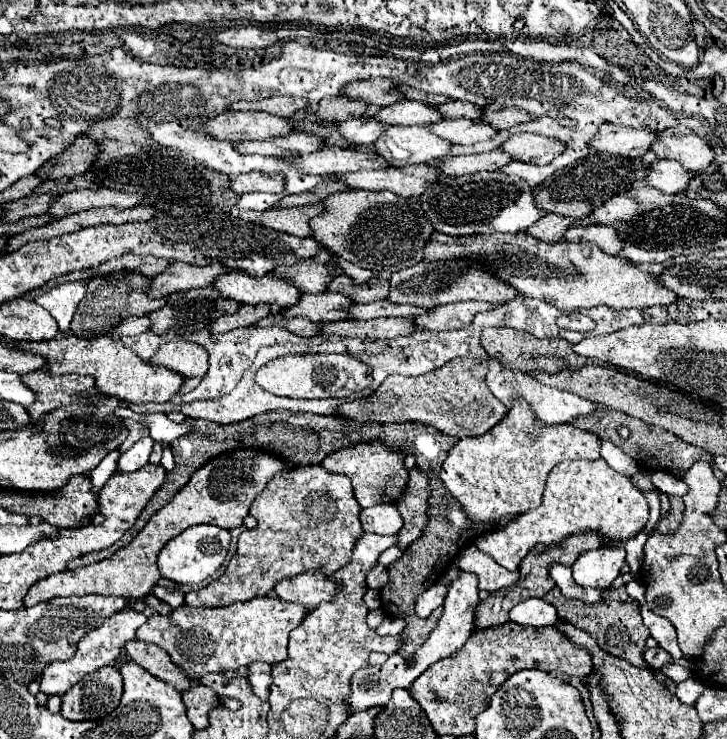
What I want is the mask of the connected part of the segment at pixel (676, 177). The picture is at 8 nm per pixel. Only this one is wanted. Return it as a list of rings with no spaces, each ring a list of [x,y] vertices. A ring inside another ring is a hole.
[[[654,161],[650,163],[650,173],[646,173],[646,185],[654,187],[666,195],[680,193],[688,187],[688,181],[694,177],[694,173],[688,173],[680,167],[678,161]]]

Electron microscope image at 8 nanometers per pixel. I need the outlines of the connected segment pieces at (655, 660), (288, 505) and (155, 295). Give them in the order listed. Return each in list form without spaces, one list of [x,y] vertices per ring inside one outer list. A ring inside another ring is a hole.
[[[652,647],[652,649],[646,649],[646,653],[644,653],[644,661],[648,663],[650,669],[660,669],[662,665],[672,663],[672,657],[670,657],[664,649],[660,649],[660,647]]]
[[[320,465],[294,467],[290,473],[276,475],[250,507],[250,515],[258,519],[258,525],[240,535],[236,555],[216,581],[186,593],[186,605],[226,607],[238,601],[266,597],[278,581],[310,569],[322,571],[324,575],[336,573],[350,561],[352,547],[362,535],[358,513],[360,505],[348,477],[328,473]]]
[[[172,263],[170,267],[166,267],[164,273],[156,275],[150,281],[148,297],[150,299],[160,299],[160,297],[168,297],[170,293],[208,287],[218,275],[222,275],[226,271],[230,271],[230,269],[226,269],[222,263],[214,263],[214,265],[206,265],[206,267],[194,267],[194,265],[186,265],[186,263]]]

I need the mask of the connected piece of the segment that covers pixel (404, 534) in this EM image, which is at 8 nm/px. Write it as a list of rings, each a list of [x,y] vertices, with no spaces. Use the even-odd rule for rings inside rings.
[[[416,467],[410,469],[410,477],[406,483],[406,491],[400,493],[398,501],[394,501],[394,505],[398,507],[402,519],[404,519],[404,527],[398,531],[398,543],[396,547],[406,549],[406,545],[410,545],[414,539],[420,537],[424,525],[426,525],[426,509],[428,509],[428,477],[418,471]]]

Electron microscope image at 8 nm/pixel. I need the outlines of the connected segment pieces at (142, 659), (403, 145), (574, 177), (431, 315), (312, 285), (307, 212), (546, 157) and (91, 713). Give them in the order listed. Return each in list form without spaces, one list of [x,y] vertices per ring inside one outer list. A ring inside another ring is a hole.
[[[130,641],[126,643],[126,655],[136,661],[140,667],[144,667],[148,673],[154,677],[162,679],[164,683],[172,685],[180,693],[190,689],[190,681],[180,673],[180,669],[170,661],[170,655],[162,651],[162,647],[152,645],[152,643],[140,643],[140,641]]]
[[[424,125],[412,127],[388,127],[372,151],[388,161],[392,167],[406,167],[414,163],[430,163],[450,153],[452,143],[436,137]]]
[[[588,155],[586,159],[574,163],[572,167],[564,167],[562,171],[556,171],[550,179],[546,179],[542,185],[534,189],[534,203],[538,209],[544,209],[546,213],[558,213],[572,219],[582,219],[590,215],[596,207],[600,207],[606,199],[612,195],[628,191],[634,183],[644,179],[648,163],[642,163],[642,159],[624,159],[614,155]]]
[[[466,301],[466,303],[450,303],[442,307],[434,307],[428,313],[412,317],[416,329],[430,329],[430,331],[444,331],[444,329],[462,329],[470,325],[472,317],[478,311],[486,311],[496,307],[492,303],[482,301]]]
[[[324,249],[318,257],[310,261],[298,261],[292,267],[276,269],[272,275],[294,283],[300,293],[322,293],[326,289],[326,283],[330,283],[330,279],[334,279],[336,275],[334,257]]]
[[[306,205],[306,207],[292,207],[292,209],[268,209],[266,213],[240,213],[244,221],[270,227],[274,231],[282,231],[294,237],[310,237],[308,221],[322,213],[320,205]]]
[[[514,133],[506,143],[502,143],[502,151],[510,153],[516,161],[546,165],[564,149],[562,141],[532,135],[532,133]]]
[[[116,665],[86,675],[62,697],[60,715],[70,721],[96,721],[112,713],[122,697],[122,675]]]

